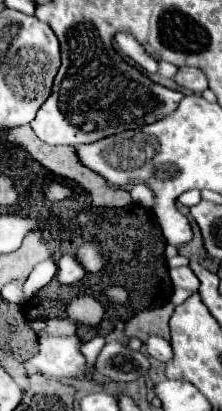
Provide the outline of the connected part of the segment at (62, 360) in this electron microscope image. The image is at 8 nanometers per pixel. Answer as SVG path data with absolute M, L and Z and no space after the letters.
M35 318L27 320L27 326L39 338L39 353L29 360L33 368L51 378L73 378L85 374L85 356L81 354L79 337L55 338L45 334L47 322Z

